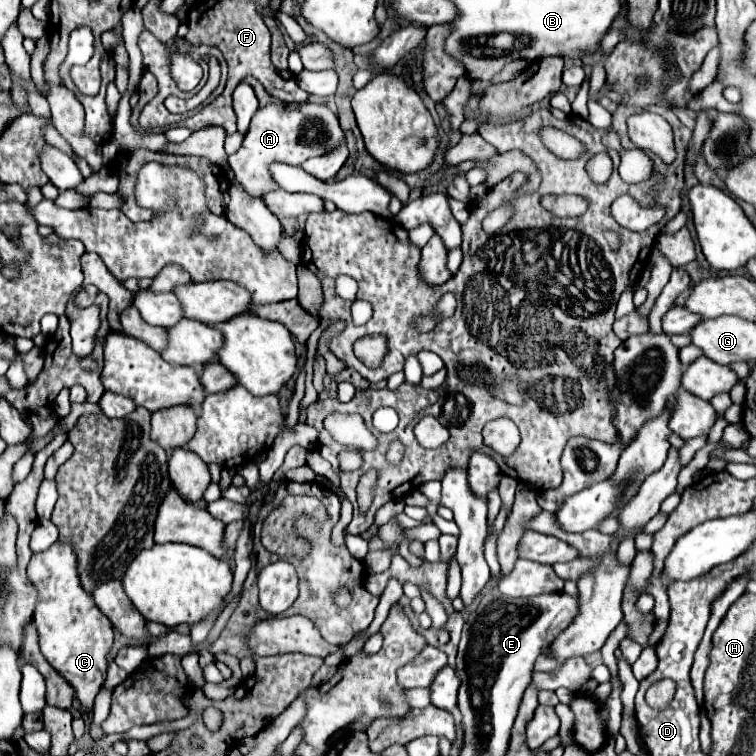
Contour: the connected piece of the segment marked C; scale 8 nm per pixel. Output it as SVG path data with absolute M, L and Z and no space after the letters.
M53 543L47 551L35 553L27 567L27 575L39 593L33 623L37 627L41 653L51 663L51 667L73 685L83 705L83 715L87 715L87 711L93 707L95 695L105 681L107 655L113 645L111 621L103 617L93 597L79 585L75 553L69 545Z

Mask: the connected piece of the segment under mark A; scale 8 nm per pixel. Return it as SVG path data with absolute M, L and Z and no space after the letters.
M273 101L255 113L241 149L229 155L229 167L235 171L237 181L247 189L247 193L265 195L269 191L279 189L275 187L275 181L271 181L271 175L267 173L267 165L271 165L271 161L301 165L309 157L329 153L341 141L343 141L343 131L339 127L337 115L333 115L325 105L317 105L309 101L301 105Z

